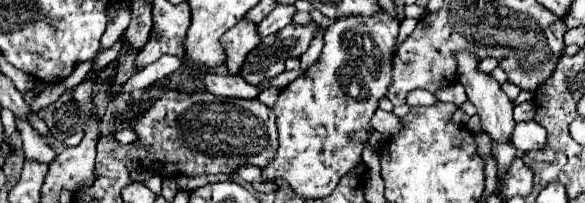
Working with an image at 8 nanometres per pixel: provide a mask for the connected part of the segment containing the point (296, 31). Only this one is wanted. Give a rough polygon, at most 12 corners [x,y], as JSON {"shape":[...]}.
{"shape":[[290,23],[246,57],[252,85],[280,75],[288,57],[310,47],[320,25]]}

